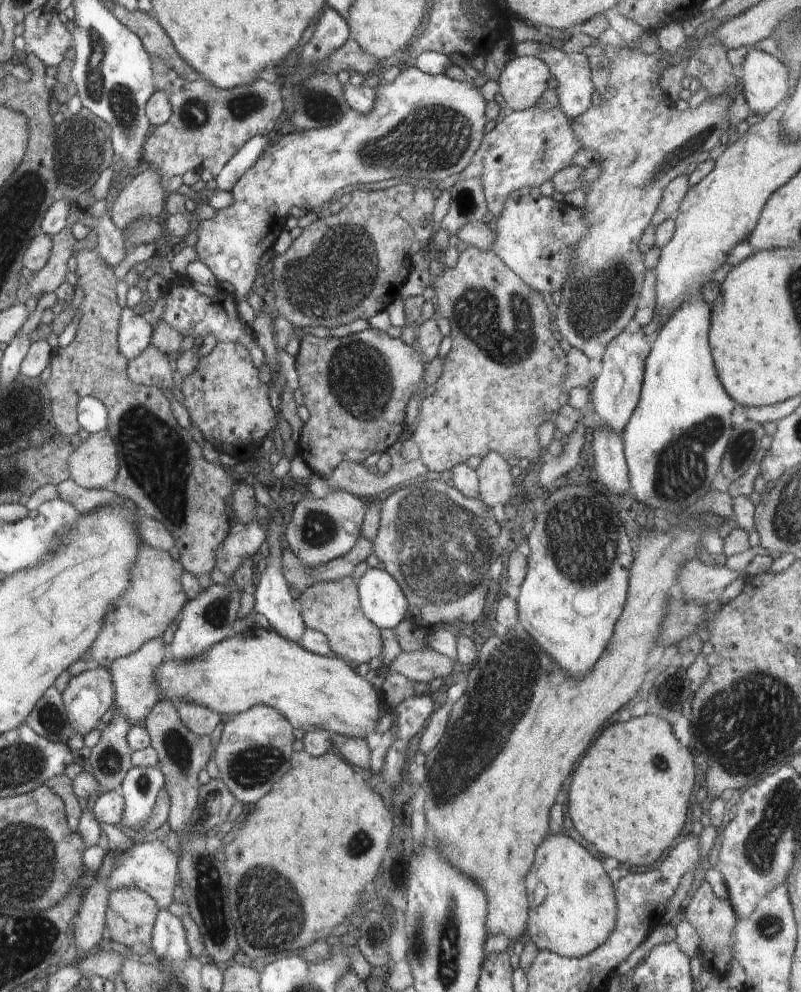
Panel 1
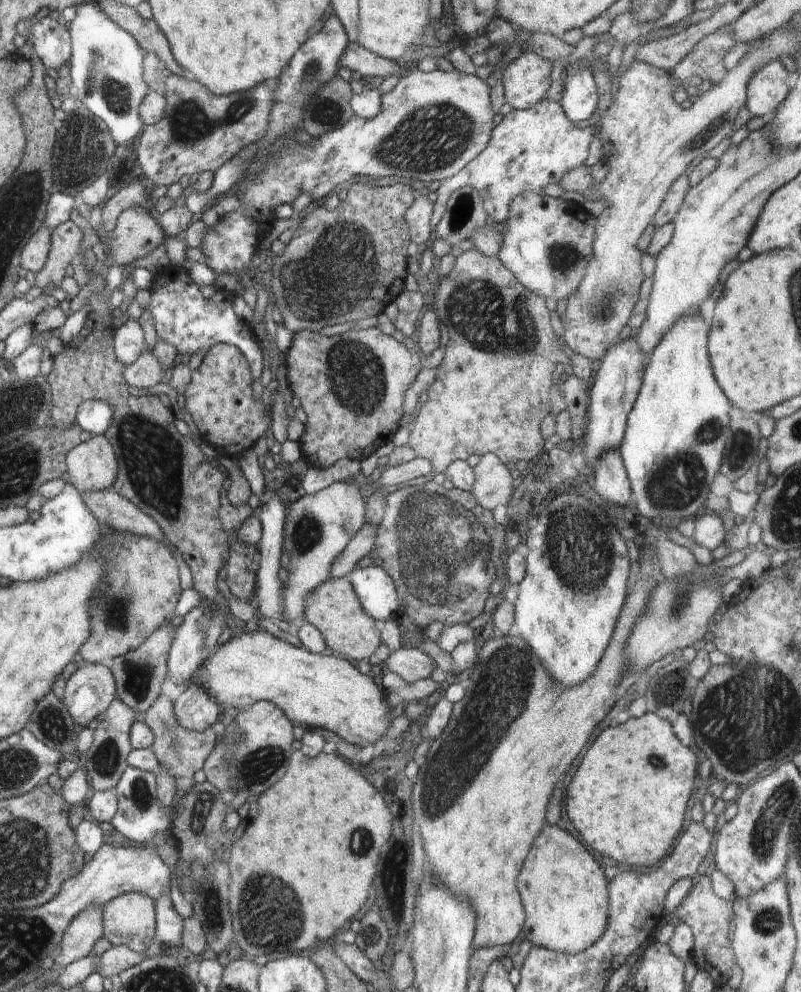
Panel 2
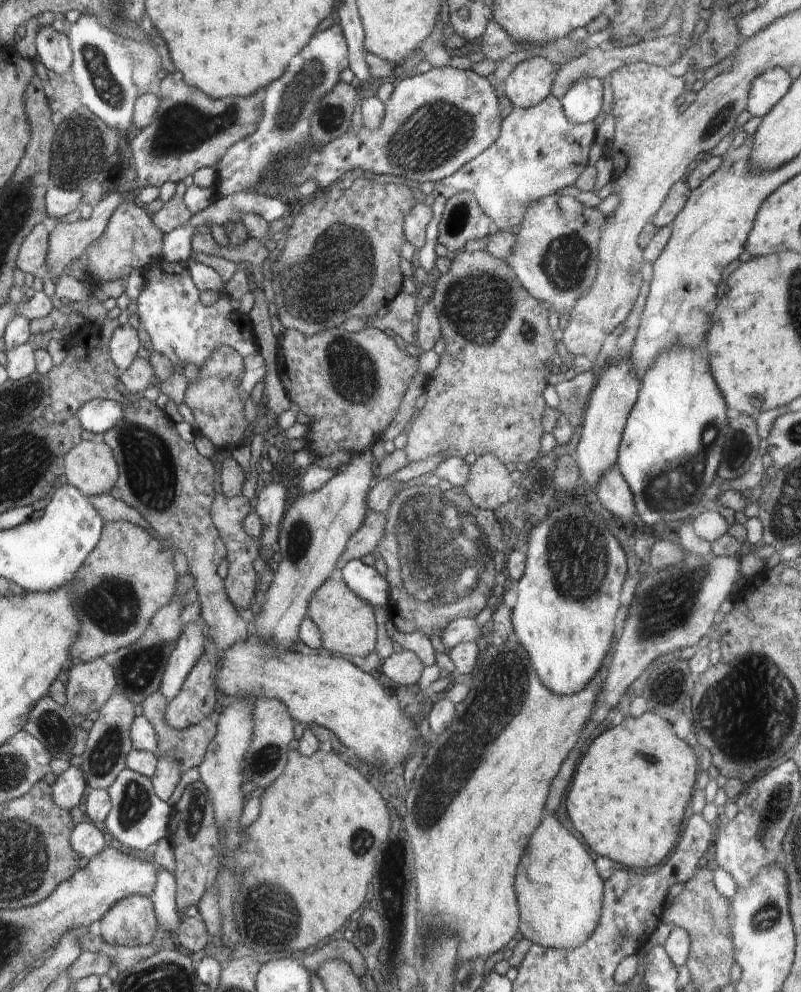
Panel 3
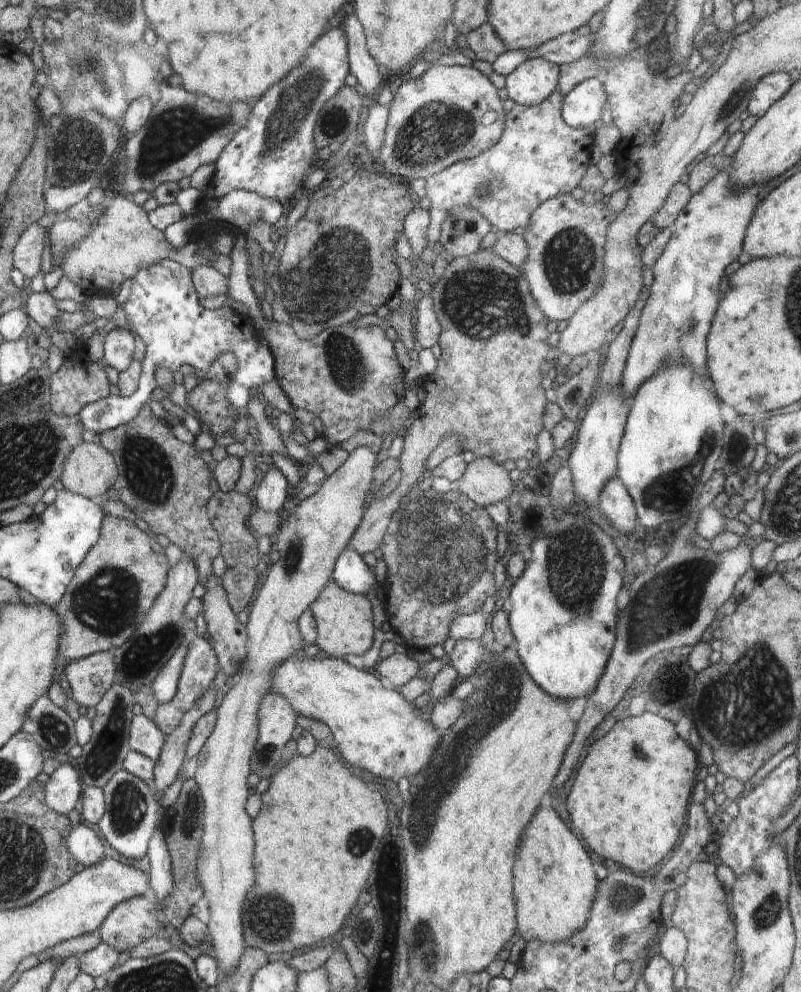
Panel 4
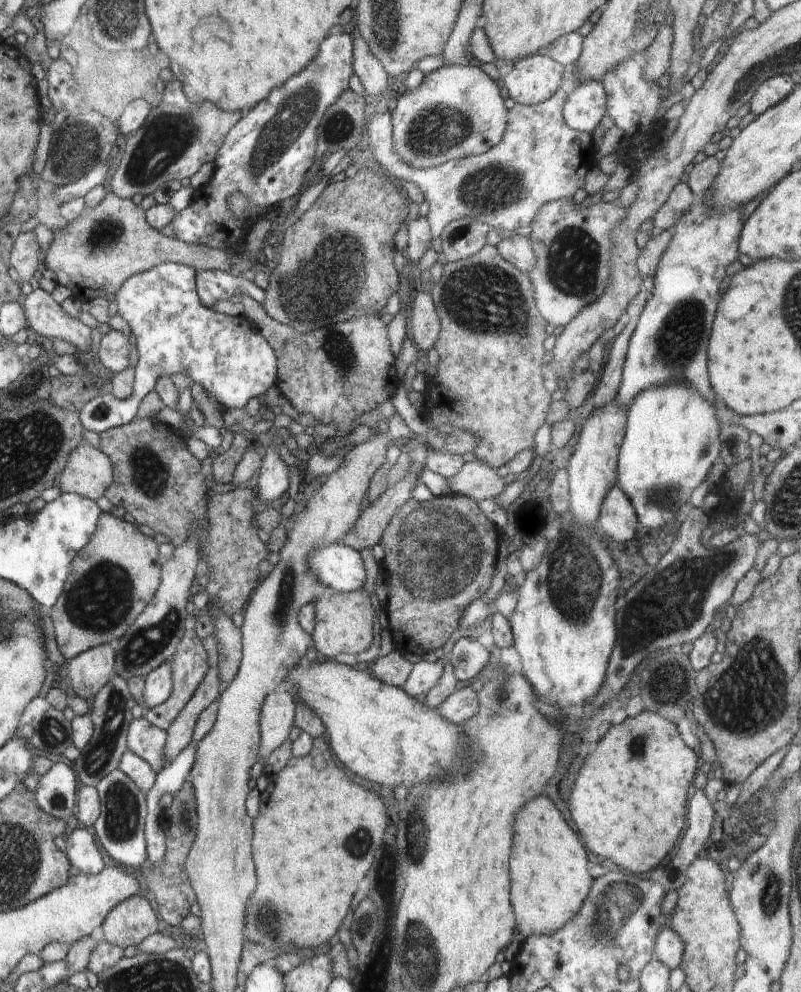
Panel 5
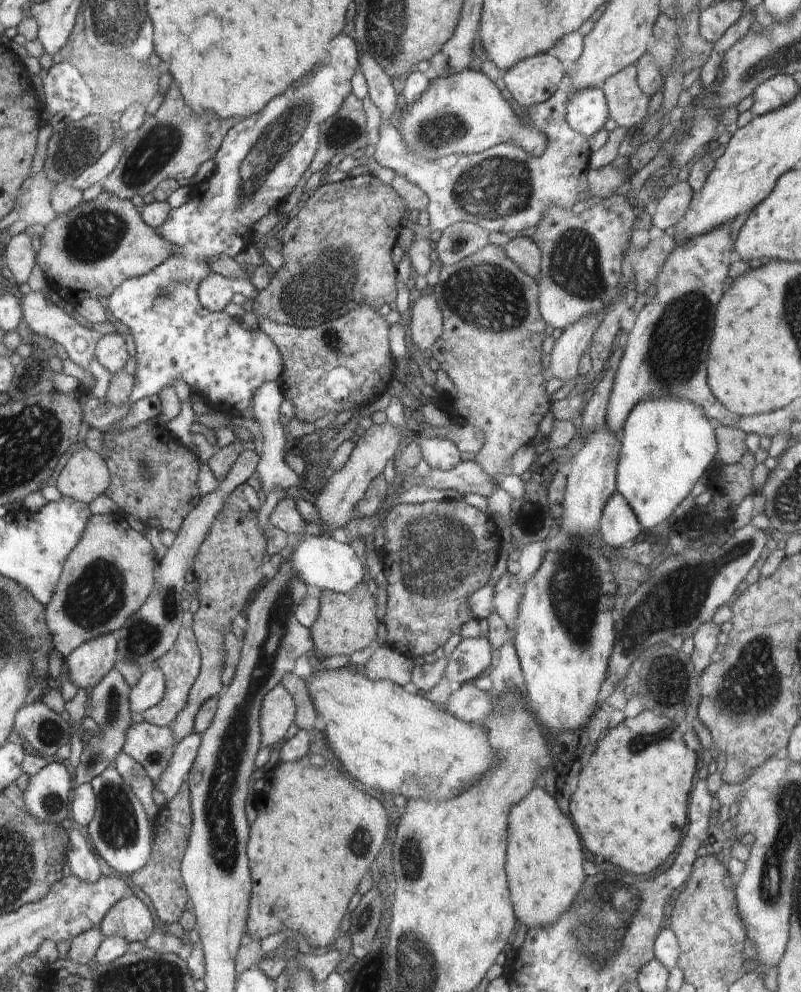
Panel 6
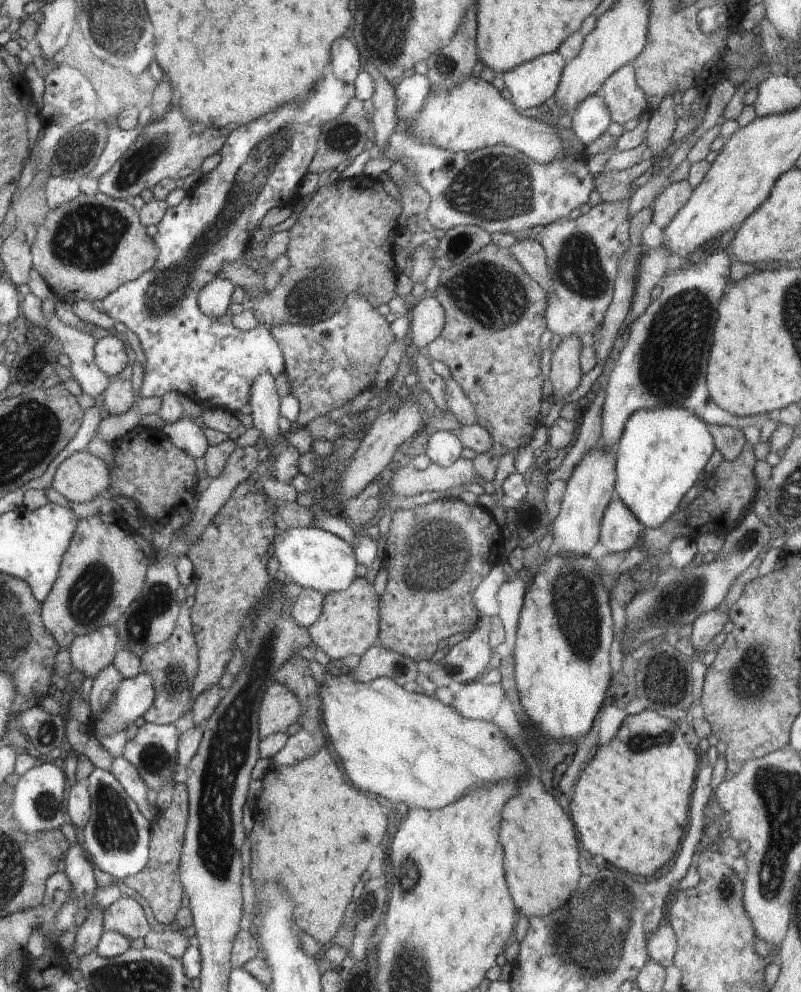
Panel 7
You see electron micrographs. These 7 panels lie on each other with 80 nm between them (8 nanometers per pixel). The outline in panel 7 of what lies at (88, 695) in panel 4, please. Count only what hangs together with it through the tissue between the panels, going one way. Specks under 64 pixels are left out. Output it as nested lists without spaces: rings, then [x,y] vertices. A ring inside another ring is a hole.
[[[114,625],[103,626],[72,641],[70,652],[71,670],[93,678],[112,664],[118,646],[118,631]]]

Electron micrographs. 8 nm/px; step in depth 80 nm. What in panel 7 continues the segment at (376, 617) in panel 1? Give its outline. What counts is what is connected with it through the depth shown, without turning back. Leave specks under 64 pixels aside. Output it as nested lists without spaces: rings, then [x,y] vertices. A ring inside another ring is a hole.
[[[288,528],[276,538],[271,538],[271,542],[274,546],[273,557],[278,559],[286,583],[316,589],[325,595],[334,591],[345,591],[356,580],[357,558],[351,544],[344,542],[339,536],[319,528]]]

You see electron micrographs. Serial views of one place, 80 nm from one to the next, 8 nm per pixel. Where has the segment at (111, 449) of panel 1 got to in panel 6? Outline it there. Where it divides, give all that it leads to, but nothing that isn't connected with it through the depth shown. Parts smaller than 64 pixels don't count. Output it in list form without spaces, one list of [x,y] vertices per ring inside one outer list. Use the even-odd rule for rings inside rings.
[[[89,447],[78,449],[57,470],[54,485],[62,495],[90,503],[94,496],[110,488],[111,474],[106,463]]]

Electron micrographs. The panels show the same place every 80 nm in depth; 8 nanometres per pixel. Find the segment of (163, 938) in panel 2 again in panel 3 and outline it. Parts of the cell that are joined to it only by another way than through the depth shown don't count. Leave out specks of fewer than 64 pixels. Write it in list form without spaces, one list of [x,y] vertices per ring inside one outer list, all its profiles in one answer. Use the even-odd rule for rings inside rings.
[[[162,866],[156,867],[156,870],[158,870],[158,876],[156,876],[155,891],[150,897],[154,913],[162,930],[178,933],[181,920],[176,910],[175,876]]]

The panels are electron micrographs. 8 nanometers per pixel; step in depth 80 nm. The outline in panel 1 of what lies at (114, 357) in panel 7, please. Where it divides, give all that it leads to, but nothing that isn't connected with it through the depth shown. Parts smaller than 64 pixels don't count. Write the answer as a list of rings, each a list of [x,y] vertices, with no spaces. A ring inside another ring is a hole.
[[[128,305],[124,307],[124,326],[119,326],[119,352],[127,361],[140,356],[149,345],[153,330],[147,316],[138,314]]]

